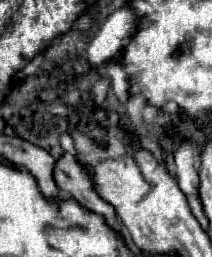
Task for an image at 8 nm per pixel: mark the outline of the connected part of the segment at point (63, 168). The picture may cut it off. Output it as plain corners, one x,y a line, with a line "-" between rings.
64,153
56,161
54,181
62,195
74,197
80,205
84,205
84,209
104,215
108,225
112,229
120,231
114,209
106,201
100,201
100,197
96,197
96,193
92,193
92,181
88,181
88,173
84,173
84,169
80,169
80,163
76,161
76,157
72,153

